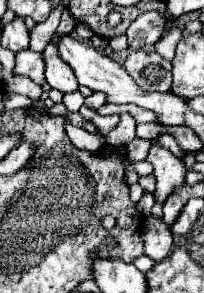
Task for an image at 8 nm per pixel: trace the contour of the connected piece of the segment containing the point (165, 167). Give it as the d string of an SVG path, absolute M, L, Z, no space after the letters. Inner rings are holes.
M152 141L150 145L146 161L152 163L154 167L154 177L156 177L154 197L160 205L164 205L168 195L184 183L186 169L178 157L174 157L168 149L162 149L160 145L156 145L156 141Z

